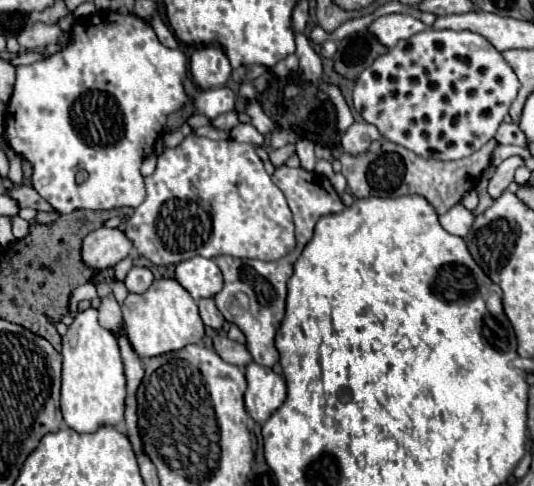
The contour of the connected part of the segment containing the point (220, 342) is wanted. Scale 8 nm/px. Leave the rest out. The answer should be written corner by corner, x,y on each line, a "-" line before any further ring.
222,334
214,338
214,350
218,352
218,356
222,360
226,360
228,364
234,364
238,368
244,368
252,360
252,356
250,356
250,352
246,350
244,344
234,342
234,340
230,340
228,336
222,336

